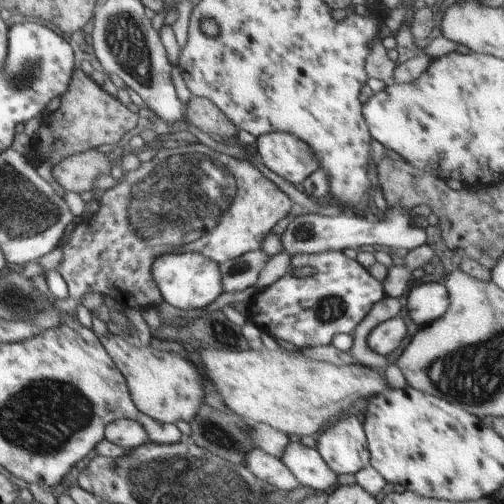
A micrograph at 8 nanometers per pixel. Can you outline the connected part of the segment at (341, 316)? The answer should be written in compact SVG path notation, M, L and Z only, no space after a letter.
M330 251L320 254L292 255L290 266L312 266L316 274L309 278L297 278L291 273L286 273L271 286L258 291L249 305L247 318L259 329L265 331L276 340L286 340L302 350L308 347L323 347L332 345L335 334L352 334L354 328L364 320L376 302L387 296L383 289L383 282L376 280L368 269L360 265L356 259L348 259L342 251Z

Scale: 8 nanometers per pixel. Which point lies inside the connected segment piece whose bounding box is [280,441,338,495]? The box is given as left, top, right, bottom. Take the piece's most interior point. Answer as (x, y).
(310, 469)

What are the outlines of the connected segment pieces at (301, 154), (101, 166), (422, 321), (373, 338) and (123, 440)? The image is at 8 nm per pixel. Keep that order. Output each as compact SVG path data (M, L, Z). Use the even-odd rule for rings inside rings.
M288 131L261 135L256 148L264 166L294 185L302 183L320 167L310 145Z
M88 149L62 159L54 165L52 175L66 192L88 192L93 190L94 180L110 174L112 167L113 162L106 153Z
M437 282L414 284L407 294L406 313L422 328L442 318L448 310L449 302L445 284Z
M397 316L394 319L377 325L367 337L368 346L382 356L392 354L396 348L400 348L402 340L408 336L404 317Z
M124 418L106 425L102 438L108 439L112 444L126 451L136 449L149 440L147 431L139 422Z

